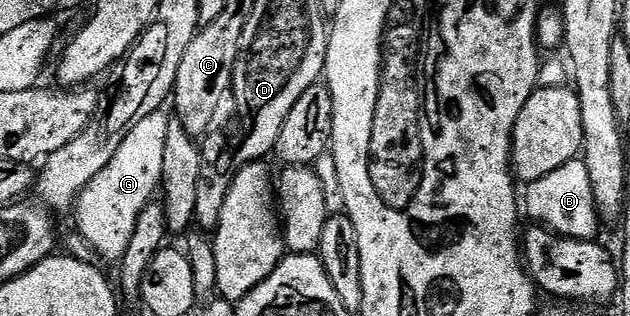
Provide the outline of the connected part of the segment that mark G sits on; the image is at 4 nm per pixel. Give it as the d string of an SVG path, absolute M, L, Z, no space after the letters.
M165 108L152 111L148 115L139 117L136 124L130 128L128 135L120 143L116 155L112 155L112 163L84 187L84 191L77 199L76 214L78 213L77 232L94 248L95 254L106 261L121 262L122 256L128 251L128 243L132 243L132 233L136 231L136 221L144 207L155 200L162 184L164 171L164 139L168 139L168 127L172 120L171 114L166 114Z

